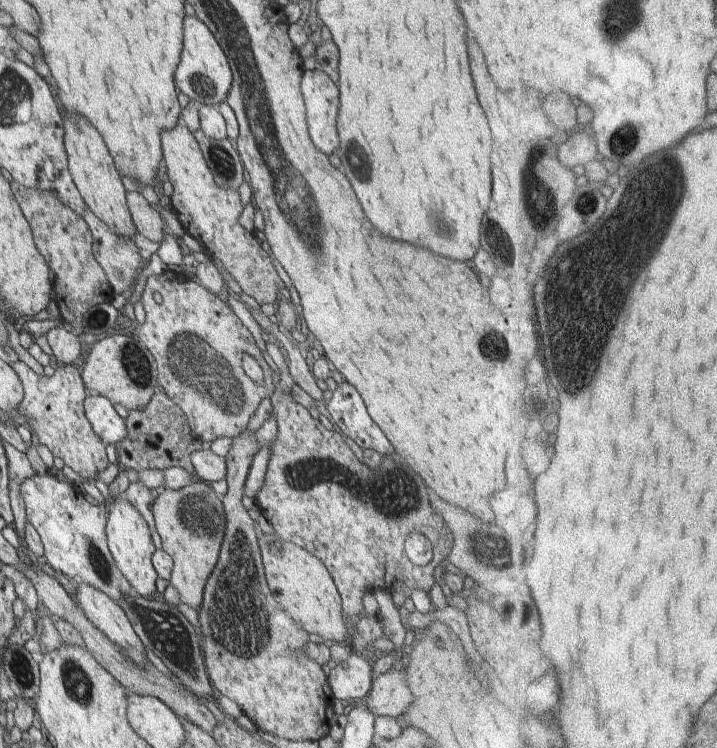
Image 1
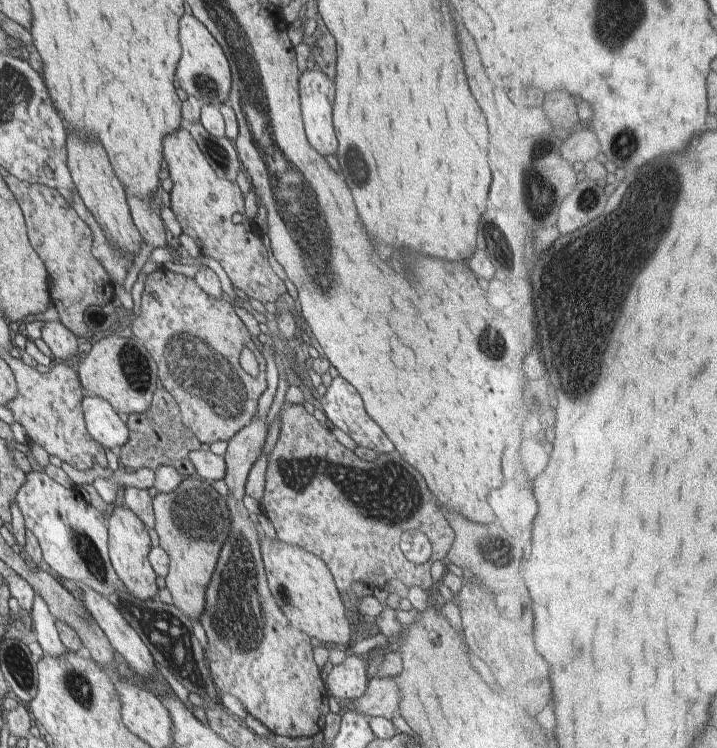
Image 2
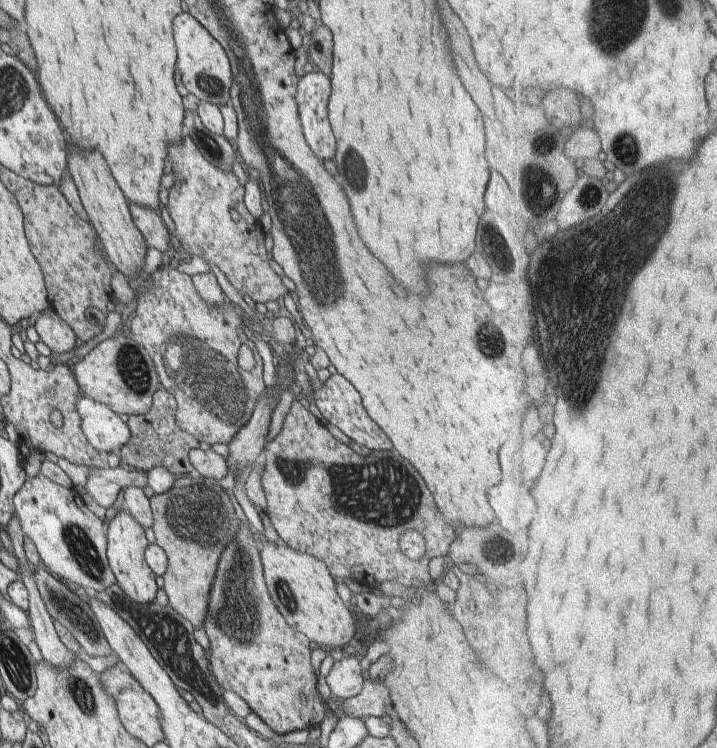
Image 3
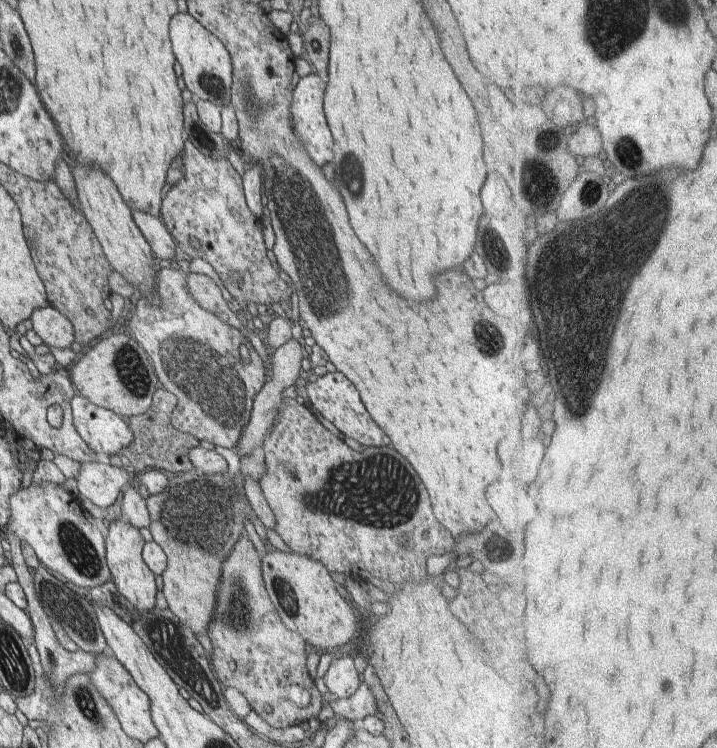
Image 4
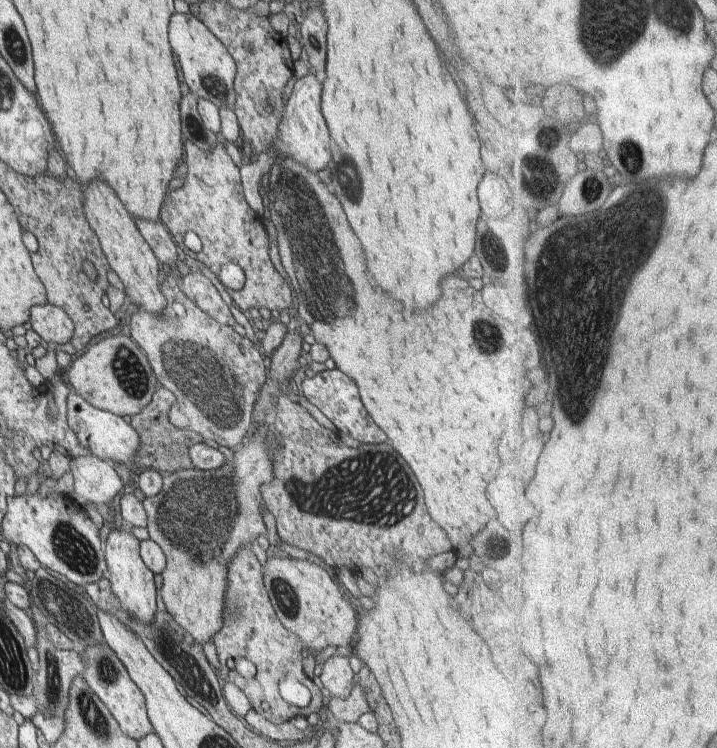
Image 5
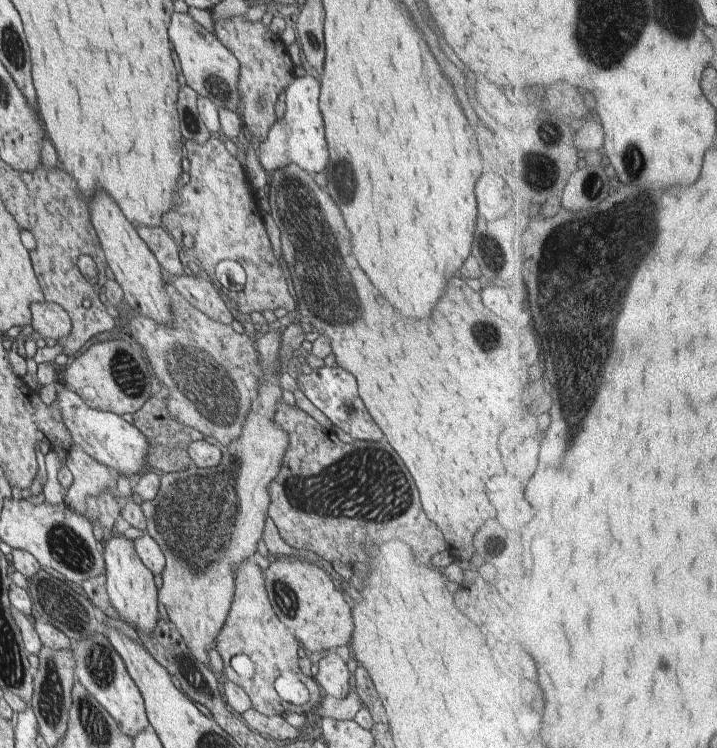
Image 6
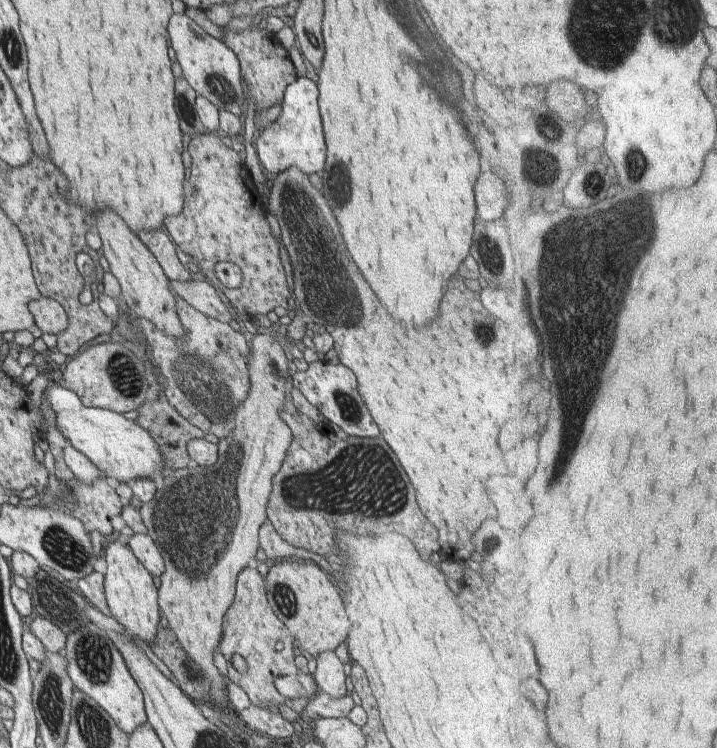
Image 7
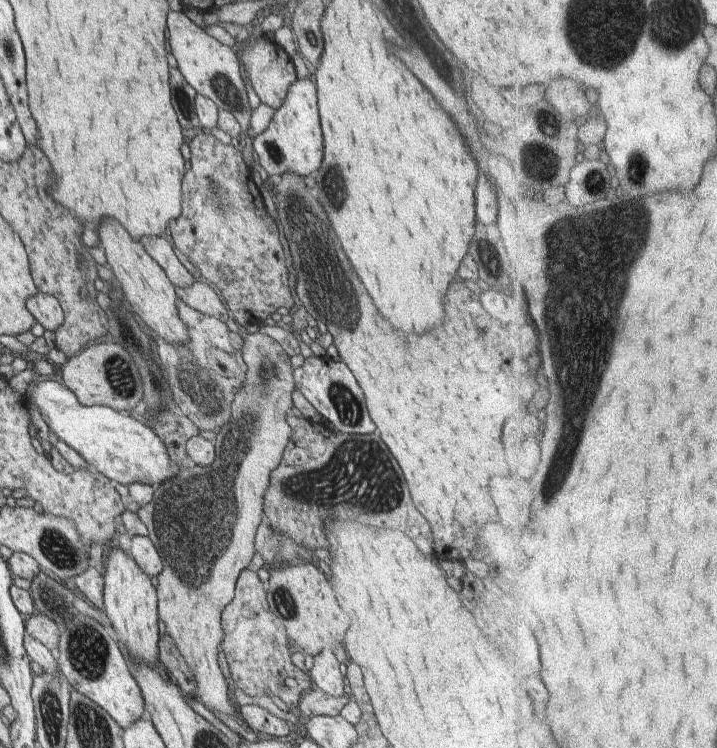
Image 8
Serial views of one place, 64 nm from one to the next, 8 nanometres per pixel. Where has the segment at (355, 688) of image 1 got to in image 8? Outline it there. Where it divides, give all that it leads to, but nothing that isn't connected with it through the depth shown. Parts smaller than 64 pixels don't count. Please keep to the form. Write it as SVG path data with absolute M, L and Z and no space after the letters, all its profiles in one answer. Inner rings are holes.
M324 651L314 656L314 666L308 673L312 685L320 687L330 697L339 698L346 694L344 675L334 652Z

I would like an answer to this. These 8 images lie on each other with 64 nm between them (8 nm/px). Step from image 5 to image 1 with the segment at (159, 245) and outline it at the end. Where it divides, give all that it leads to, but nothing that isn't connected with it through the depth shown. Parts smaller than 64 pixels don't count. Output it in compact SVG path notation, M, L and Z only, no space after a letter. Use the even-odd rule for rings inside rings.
M128 191L125 197L136 231L152 242L162 242L167 227L158 207L148 203L146 198L137 191Z

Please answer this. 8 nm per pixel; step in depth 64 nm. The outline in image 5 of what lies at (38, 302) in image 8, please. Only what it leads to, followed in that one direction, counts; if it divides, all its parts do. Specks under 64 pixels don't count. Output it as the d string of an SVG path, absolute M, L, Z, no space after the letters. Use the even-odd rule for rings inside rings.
M46 303L31 308L30 326L46 342L68 344L73 337L73 320L56 305Z

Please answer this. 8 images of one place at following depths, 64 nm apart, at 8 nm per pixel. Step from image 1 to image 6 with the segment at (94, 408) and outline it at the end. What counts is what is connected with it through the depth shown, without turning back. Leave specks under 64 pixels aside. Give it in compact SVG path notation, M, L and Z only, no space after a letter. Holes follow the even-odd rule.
M58 386L53 407L60 410L63 422L76 446L98 462L110 467L117 474L128 477L146 466L145 458L149 442L145 434L142 434L134 424L124 421L124 418L116 413L89 407L78 394L61 386Z

